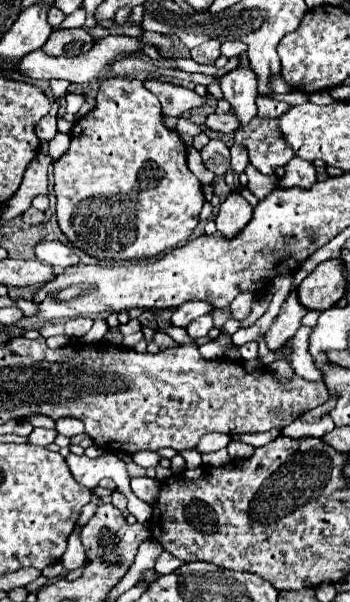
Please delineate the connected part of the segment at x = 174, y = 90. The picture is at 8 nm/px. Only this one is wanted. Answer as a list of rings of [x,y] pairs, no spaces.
[[[155,78],[143,80],[143,84],[145,84],[147,90],[151,90],[159,98],[165,116],[179,118],[183,112],[197,108],[197,106],[203,106],[207,102],[207,98],[201,98],[193,90],[187,90],[183,86],[169,84],[169,82],[163,82],[163,80],[155,80]]]

